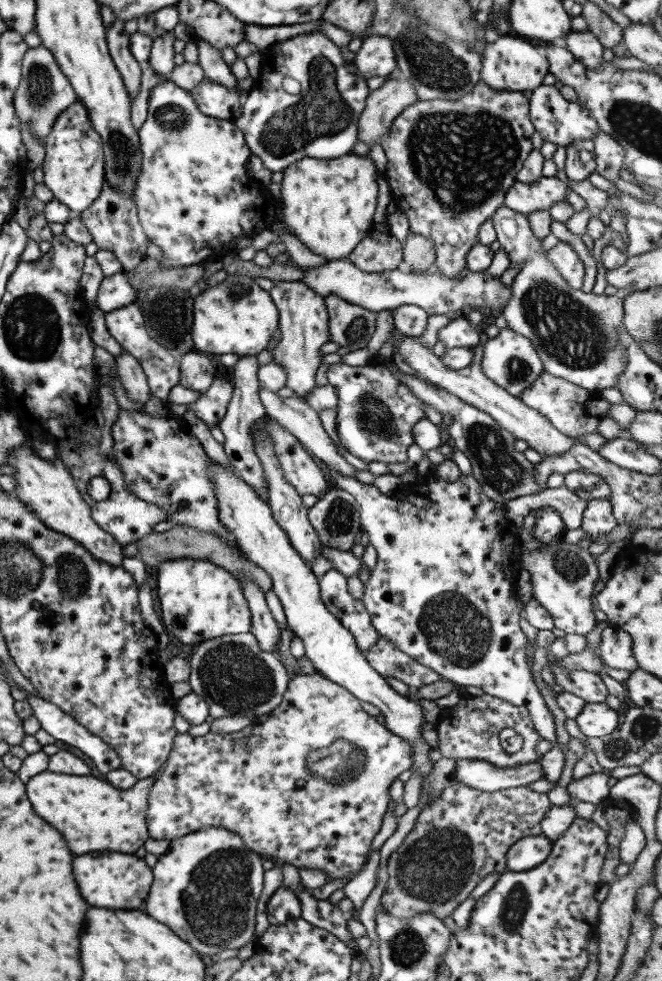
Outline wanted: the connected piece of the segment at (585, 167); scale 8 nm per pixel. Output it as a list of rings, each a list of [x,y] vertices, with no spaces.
[[[578,140],[566,146],[564,169],[566,176],[574,182],[589,180],[590,174],[596,170],[593,140]]]

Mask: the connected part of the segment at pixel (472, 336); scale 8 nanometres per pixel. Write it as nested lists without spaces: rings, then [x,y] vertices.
[[[464,314],[458,318],[450,316],[450,322],[438,330],[438,342],[442,342],[447,350],[457,347],[476,348],[480,333]]]

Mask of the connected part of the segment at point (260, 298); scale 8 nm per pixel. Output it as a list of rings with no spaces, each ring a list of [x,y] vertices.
[[[229,274],[226,280],[201,291],[193,304],[193,331],[191,340],[198,352],[213,354],[258,355],[268,347],[279,328],[279,312],[270,293],[262,289],[251,276]]]

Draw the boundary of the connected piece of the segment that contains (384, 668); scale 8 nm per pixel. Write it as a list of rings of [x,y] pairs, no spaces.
[[[378,637],[376,643],[364,653],[370,666],[384,679],[389,676],[416,690],[443,679],[440,674],[398,650],[386,637]]]

